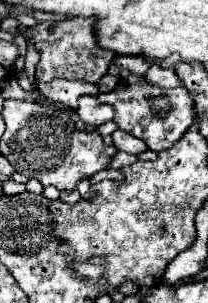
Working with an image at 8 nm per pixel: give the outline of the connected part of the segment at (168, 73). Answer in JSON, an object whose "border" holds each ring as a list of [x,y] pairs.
{"border":[[[153,64],[151,68],[149,68],[149,72],[145,74],[145,78],[147,78],[147,82],[151,82],[151,84],[155,84],[155,86],[161,86],[161,88],[175,88],[175,86],[179,86],[181,84],[181,80],[179,80],[179,76],[175,74],[175,70],[173,68],[161,68],[161,66],[157,66],[157,64]]]}

